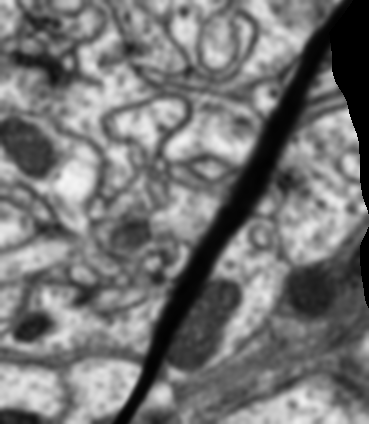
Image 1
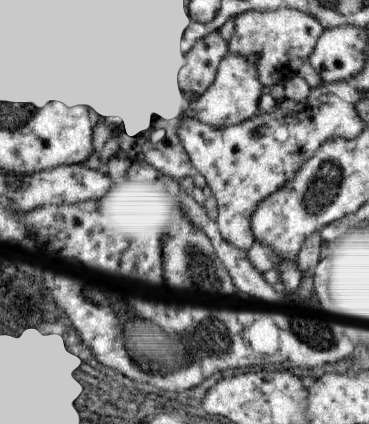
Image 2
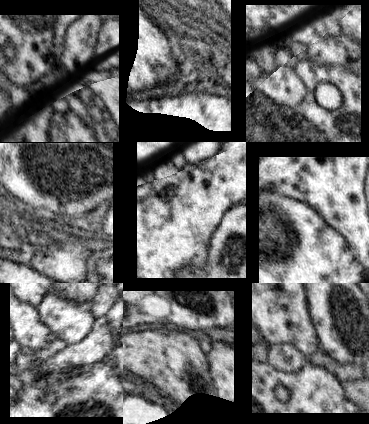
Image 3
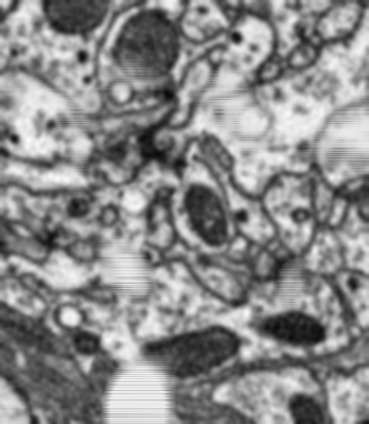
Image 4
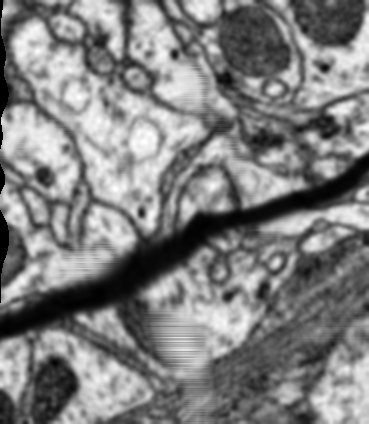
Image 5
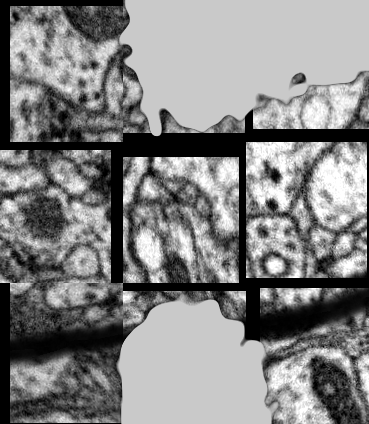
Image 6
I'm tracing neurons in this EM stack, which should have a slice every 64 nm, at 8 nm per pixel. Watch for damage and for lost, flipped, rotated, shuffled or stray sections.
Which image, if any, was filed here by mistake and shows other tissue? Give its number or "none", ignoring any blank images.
none

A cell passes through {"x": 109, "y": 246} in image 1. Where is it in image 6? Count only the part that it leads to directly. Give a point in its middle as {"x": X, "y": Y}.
{"x": 169, "y": 260}

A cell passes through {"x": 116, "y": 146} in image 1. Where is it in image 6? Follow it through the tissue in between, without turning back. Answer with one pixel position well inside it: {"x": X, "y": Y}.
{"x": 259, "y": 162}

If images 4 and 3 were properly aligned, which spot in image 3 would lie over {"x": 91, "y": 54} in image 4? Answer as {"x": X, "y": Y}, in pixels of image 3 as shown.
{"x": 361, "y": 184}

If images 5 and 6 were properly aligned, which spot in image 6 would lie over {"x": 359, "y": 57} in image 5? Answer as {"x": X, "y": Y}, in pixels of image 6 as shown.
{"x": 59, "y": 38}

